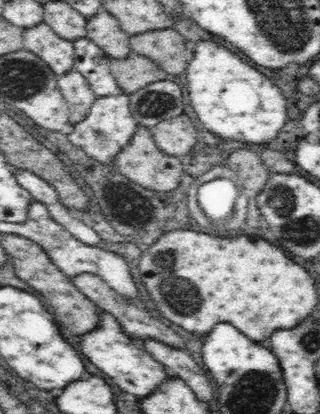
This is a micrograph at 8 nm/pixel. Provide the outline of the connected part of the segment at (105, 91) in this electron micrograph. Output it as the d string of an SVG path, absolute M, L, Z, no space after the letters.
M87 36L74 42L75 60L73 68L82 73L88 85L98 97L125 93L118 86L110 70L109 57Z

